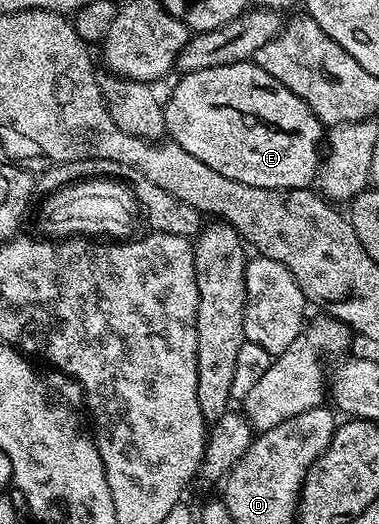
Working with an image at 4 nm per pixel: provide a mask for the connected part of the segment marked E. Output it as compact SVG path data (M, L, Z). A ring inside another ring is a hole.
M254 60L184 73L179 79L163 106L163 124L166 136L185 147L189 155L201 159L213 171L221 171L225 179L237 179L237 183L249 183L249 187L305 189L316 184L325 127L285 83L273 79L269 71L261 71Z

